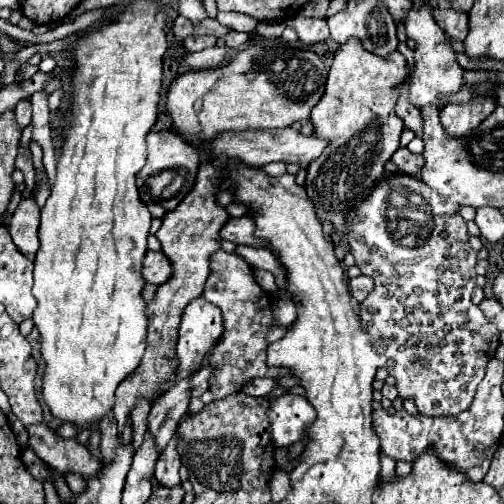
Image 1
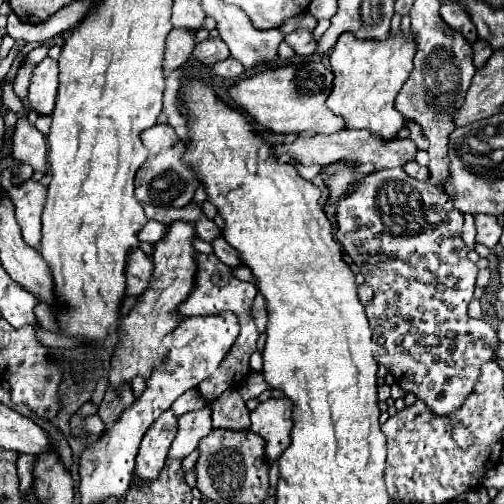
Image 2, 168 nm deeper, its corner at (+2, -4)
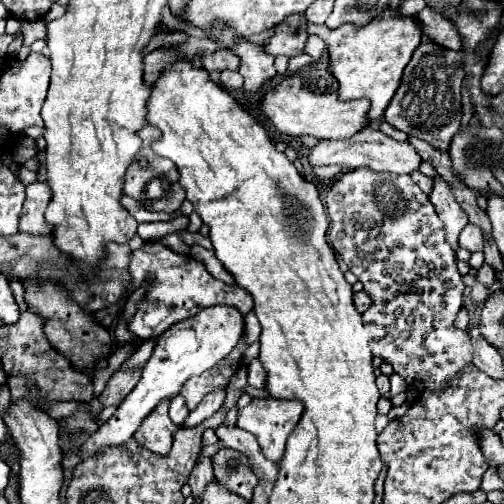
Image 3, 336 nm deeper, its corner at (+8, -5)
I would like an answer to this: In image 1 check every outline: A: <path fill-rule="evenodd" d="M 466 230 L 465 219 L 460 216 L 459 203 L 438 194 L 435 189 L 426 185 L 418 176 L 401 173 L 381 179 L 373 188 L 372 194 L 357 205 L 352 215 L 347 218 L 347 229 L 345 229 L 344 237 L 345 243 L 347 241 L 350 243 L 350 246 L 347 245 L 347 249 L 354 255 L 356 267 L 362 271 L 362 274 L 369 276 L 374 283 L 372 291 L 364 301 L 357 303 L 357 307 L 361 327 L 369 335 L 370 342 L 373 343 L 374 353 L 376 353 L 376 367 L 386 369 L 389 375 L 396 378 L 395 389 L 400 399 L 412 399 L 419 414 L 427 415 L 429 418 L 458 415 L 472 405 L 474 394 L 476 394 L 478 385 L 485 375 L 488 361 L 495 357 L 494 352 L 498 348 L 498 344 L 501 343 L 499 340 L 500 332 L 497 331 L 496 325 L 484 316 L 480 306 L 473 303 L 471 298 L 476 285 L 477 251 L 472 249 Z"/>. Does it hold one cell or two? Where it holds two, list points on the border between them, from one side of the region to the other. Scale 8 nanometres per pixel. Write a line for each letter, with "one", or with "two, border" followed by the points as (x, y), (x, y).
A: one

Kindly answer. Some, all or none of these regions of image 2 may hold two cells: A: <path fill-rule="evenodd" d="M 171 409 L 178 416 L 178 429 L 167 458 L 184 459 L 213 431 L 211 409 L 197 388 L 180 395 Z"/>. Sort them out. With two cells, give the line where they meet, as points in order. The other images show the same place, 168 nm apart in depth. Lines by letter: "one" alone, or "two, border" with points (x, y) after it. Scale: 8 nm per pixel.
A: two, border (207, 405), (184, 412), (178, 417)

